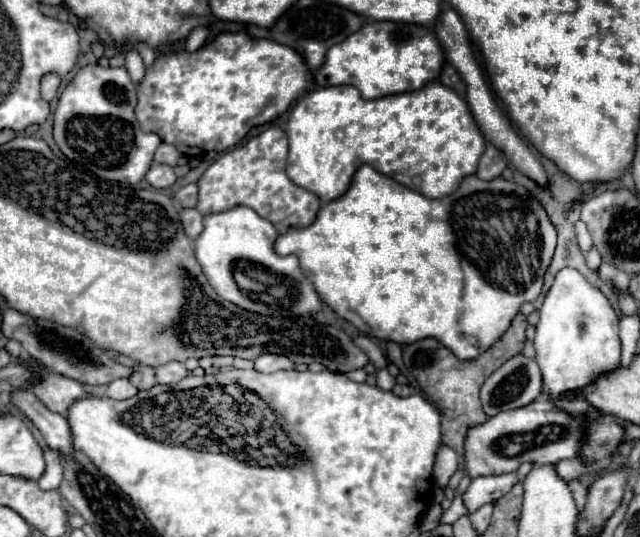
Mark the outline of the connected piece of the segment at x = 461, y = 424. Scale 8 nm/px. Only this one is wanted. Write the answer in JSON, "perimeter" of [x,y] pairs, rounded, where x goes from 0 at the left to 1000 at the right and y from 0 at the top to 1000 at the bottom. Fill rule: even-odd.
{"perimeter":[[[808,585],[798,611],[789,618],[789,626],[770,641],[761,655],[755,655],[745,670],[736,674],[723,674],[717,670],[705,652],[692,648],[683,633],[667,629],[658,637],[645,637],[645,641],[630,641],[630,674],[633,674],[633,696],[642,704],[642,711],[652,719],[658,719],[664,741],[670,749],[680,749],[683,764],[689,767],[689,808],[692,808],[692,827],[708,834],[714,845],[723,849],[723,831],[727,831],[727,816],[730,816],[730,801],[736,793],[748,793],[761,782],[761,775],[755,771],[752,760],[752,745],[748,745],[748,726],[755,719],[755,711],[761,708],[761,700],[767,700],[786,674],[792,674],[792,667],[802,667],[805,659],[817,655],[817,641],[820,641],[820,611],[823,611],[823,592],[817,585]]]}

